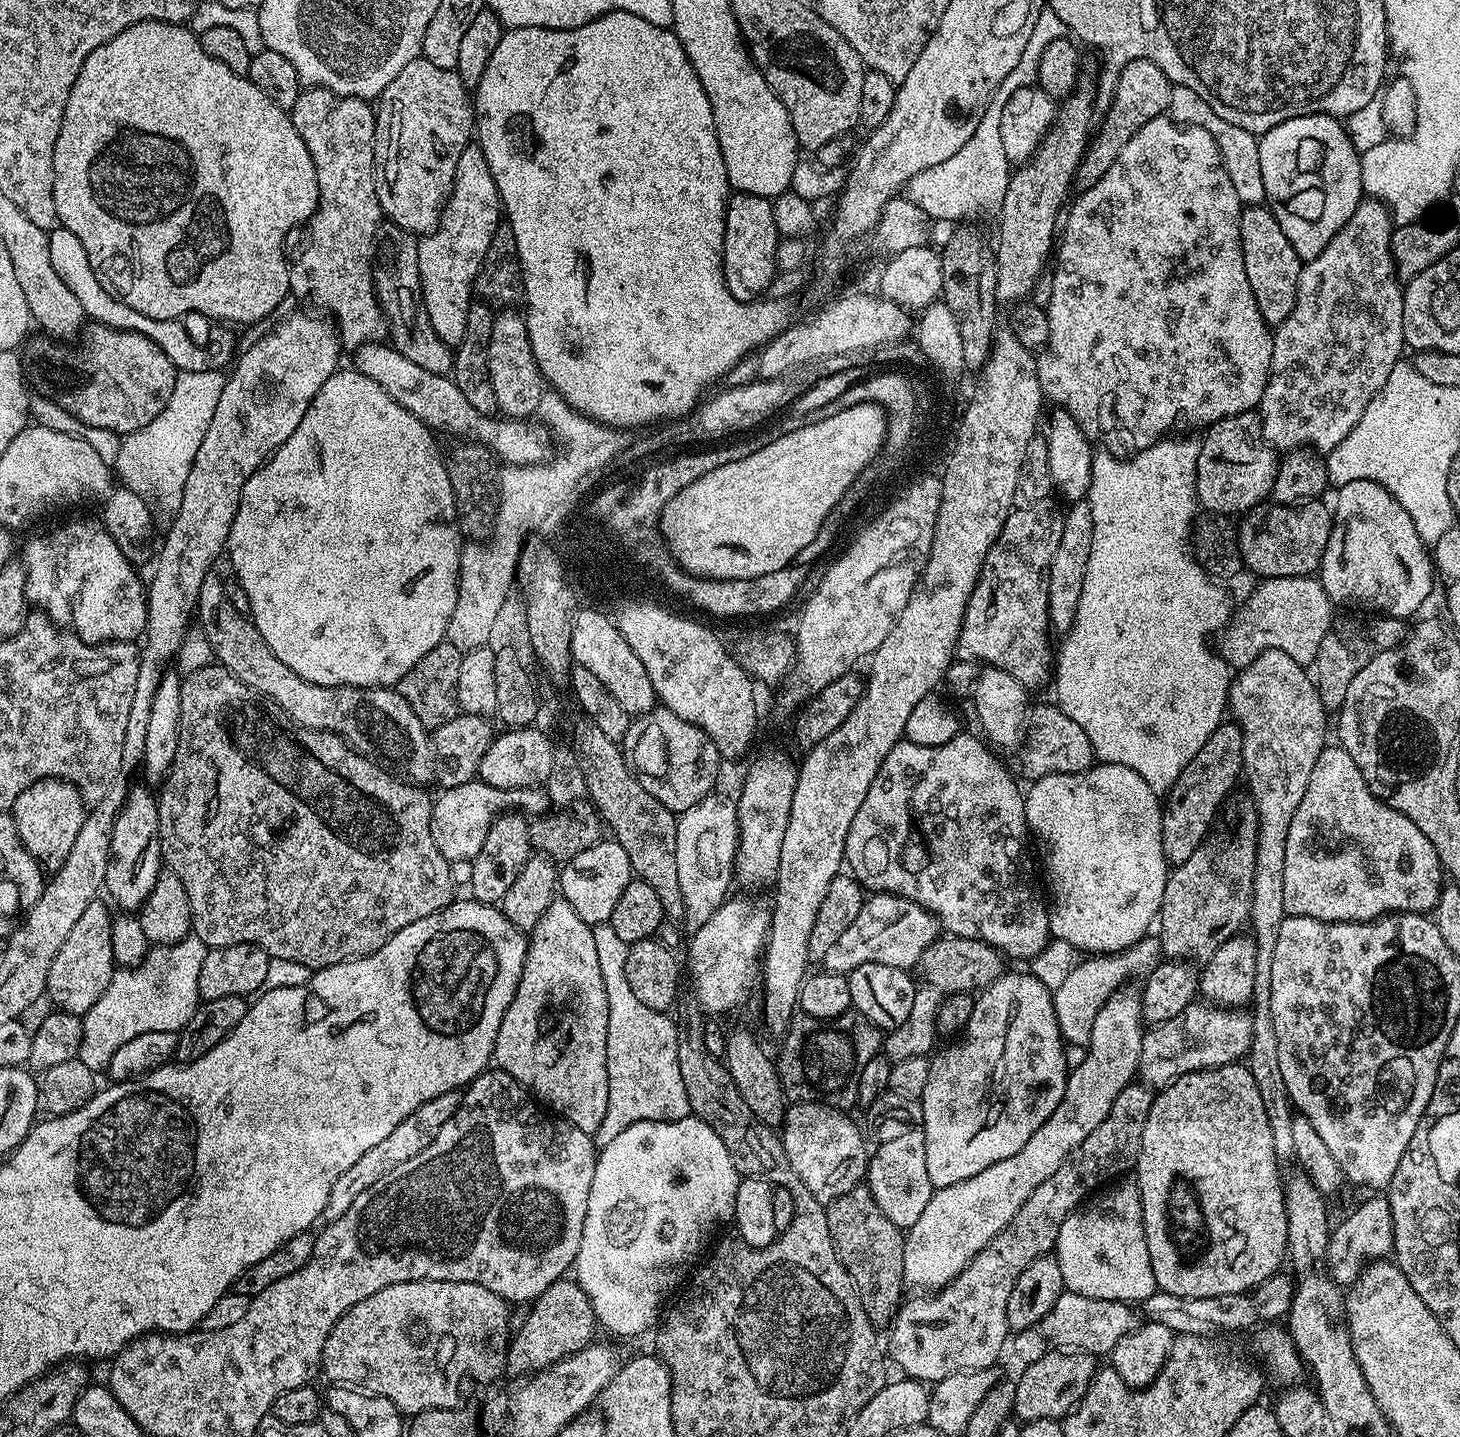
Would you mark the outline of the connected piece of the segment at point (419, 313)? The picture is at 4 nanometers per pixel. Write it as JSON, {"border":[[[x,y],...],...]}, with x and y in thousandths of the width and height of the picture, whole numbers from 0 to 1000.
{"border":[[[269,158],[268,165],[266,166],[259,175],[259,186],[257,187],[258,202],[260,204],[260,214],[266,223],[266,234],[268,241],[271,242],[281,252],[289,255],[289,257],[295,257],[298,262],[307,262],[310,258],[311,250],[310,240],[303,238],[300,232],[297,232],[297,227],[295,227],[295,221],[292,219],[290,208],[268,209],[264,203],[274,203],[276,200],[287,201],[288,191],[286,191],[286,168],[280,162]]]}

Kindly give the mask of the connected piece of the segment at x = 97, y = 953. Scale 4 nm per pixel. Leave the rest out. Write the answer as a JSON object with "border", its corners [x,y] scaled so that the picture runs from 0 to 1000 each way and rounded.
{"border":[[[66,625],[59,630],[59,633],[51,642],[45,656],[42,656],[42,661],[37,667],[33,678],[33,686],[32,688],[32,695],[36,695],[39,702],[47,704],[53,708],[70,695],[70,689],[75,683],[78,676],[77,667],[77,659],[75,658],[75,644],[77,644],[77,635],[74,635],[75,630],[71,626]]]}

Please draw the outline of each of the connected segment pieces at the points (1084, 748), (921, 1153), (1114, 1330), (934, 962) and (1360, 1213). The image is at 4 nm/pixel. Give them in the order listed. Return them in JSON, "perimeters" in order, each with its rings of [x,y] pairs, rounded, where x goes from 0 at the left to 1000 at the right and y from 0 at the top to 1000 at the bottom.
{"perimeters":[[[[723,489],[712,490],[706,493],[700,516],[701,537],[705,543],[716,541],[719,539],[738,539],[745,537],[749,532],[749,524],[744,508],[736,502]]],[[[632,784],[620,785],[609,790],[601,797],[595,806],[593,825],[596,831],[599,831],[599,836],[601,836],[601,842],[612,850],[617,856],[621,856],[629,850],[632,842],[634,842],[634,836],[637,836],[639,825],[637,817],[634,817],[634,792]]],[[[729,898],[722,906],[722,912],[716,914],[712,925],[718,932],[718,936],[726,939],[747,941],[751,945],[758,944],[770,928],[776,923],[777,919],[773,914],[773,908],[770,906],[744,903],[741,900]]],[[[649,651],[641,653],[633,662],[627,670],[626,676],[635,687],[645,692],[668,692],[688,678],[688,670],[689,668],[686,663],[683,660],[679,660],[675,656],[658,651]]],[[[949,832],[934,836],[925,846],[912,855],[908,873],[908,882],[913,891],[919,895],[928,894],[937,880],[950,875],[955,868],[954,846]]]]}

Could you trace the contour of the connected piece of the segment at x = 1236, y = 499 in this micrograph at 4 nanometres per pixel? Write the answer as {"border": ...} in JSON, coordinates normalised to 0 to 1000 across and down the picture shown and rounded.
{"border":[[[862,286],[841,289],[829,296],[822,306],[819,325],[819,347],[827,358],[844,360],[846,356],[854,358],[871,344],[875,317],[863,299]]]}

